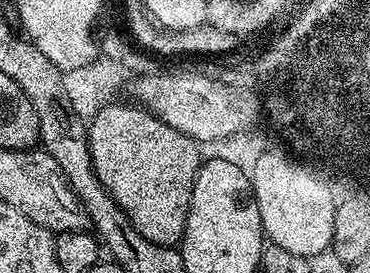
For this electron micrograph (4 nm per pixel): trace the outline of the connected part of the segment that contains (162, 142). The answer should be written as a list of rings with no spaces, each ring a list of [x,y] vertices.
[[[121,104],[113,110],[97,110],[89,119],[88,137],[94,171],[100,184],[114,197],[116,204],[120,204],[128,220],[132,220],[132,228],[136,228],[144,240],[152,240],[152,244],[157,246],[177,247],[188,220],[192,188],[200,165],[200,147],[184,132],[169,127],[149,110],[138,104],[133,105]]]

